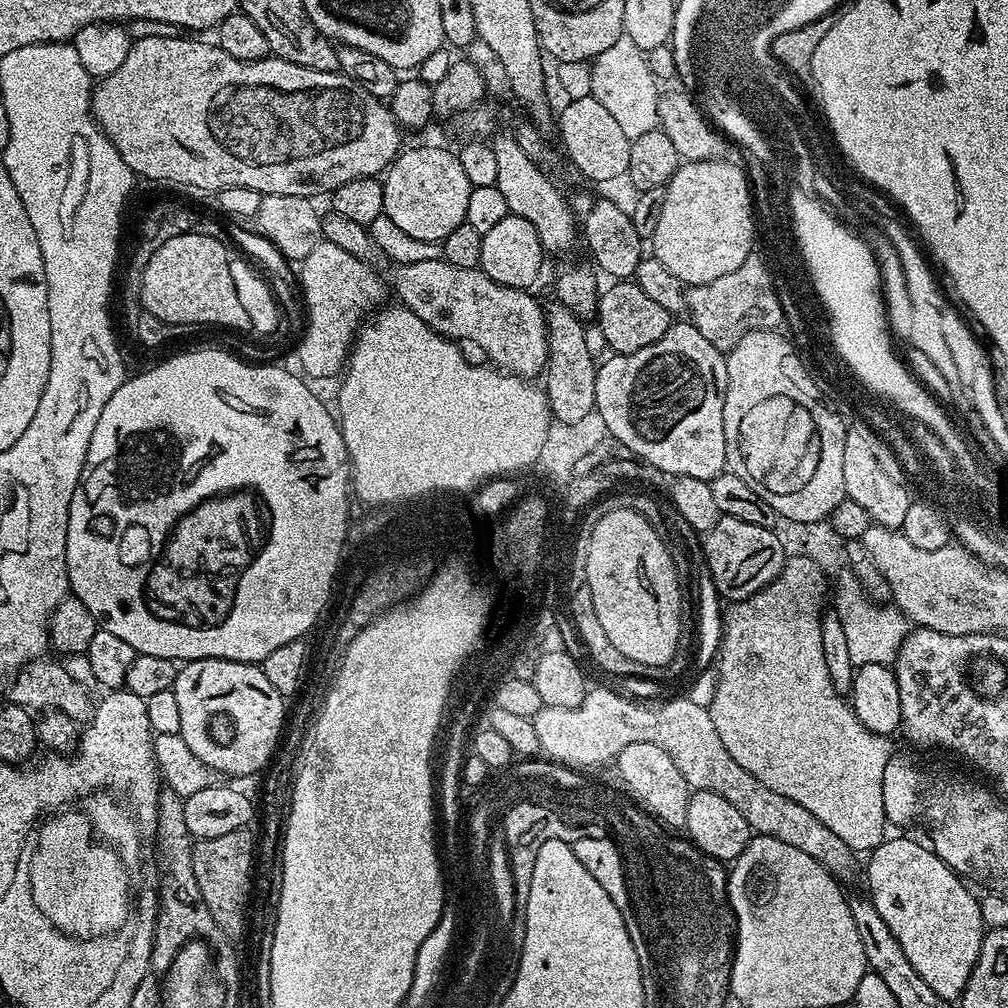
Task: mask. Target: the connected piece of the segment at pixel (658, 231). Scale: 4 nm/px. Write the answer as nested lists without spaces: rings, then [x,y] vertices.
[[[728,158],[689,160],[681,163],[664,188],[662,214],[658,214],[658,226],[654,226],[654,234],[650,238],[650,252],[685,286],[714,282],[714,278],[722,278],[722,274],[738,270],[738,266],[752,255],[758,240],[757,223],[754,192],[740,164],[731,164]]]

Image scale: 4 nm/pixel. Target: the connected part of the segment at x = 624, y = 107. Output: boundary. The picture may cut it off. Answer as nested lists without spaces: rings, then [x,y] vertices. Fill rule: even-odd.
[[[621,35],[614,45],[596,56],[590,65],[591,95],[610,111],[627,137],[636,139],[657,129],[660,90],[657,81],[649,72],[645,53],[631,41],[629,35]]]

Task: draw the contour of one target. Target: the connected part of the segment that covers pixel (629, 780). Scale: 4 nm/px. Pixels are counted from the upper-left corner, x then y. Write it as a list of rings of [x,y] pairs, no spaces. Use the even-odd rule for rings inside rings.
[[[630,742],[630,746],[626,746],[616,755],[614,772],[618,780],[628,787],[629,797],[649,816],[656,817],[669,829],[683,829],[686,806],[690,802],[693,789],[689,788],[686,778],[682,778],[678,762],[674,762],[674,758],[666,750],[662,750],[662,746],[654,746],[654,742]]]

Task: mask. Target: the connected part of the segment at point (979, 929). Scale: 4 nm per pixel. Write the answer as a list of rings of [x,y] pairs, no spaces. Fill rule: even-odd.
[[[904,836],[886,838],[872,849],[867,860],[867,895],[886,926],[894,930],[894,938],[898,938],[910,966],[918,970],[934,994],[959,1001],[978,962],[986,931],[986,917],[980,913],[978,896],[927,843],[919,844]]]

